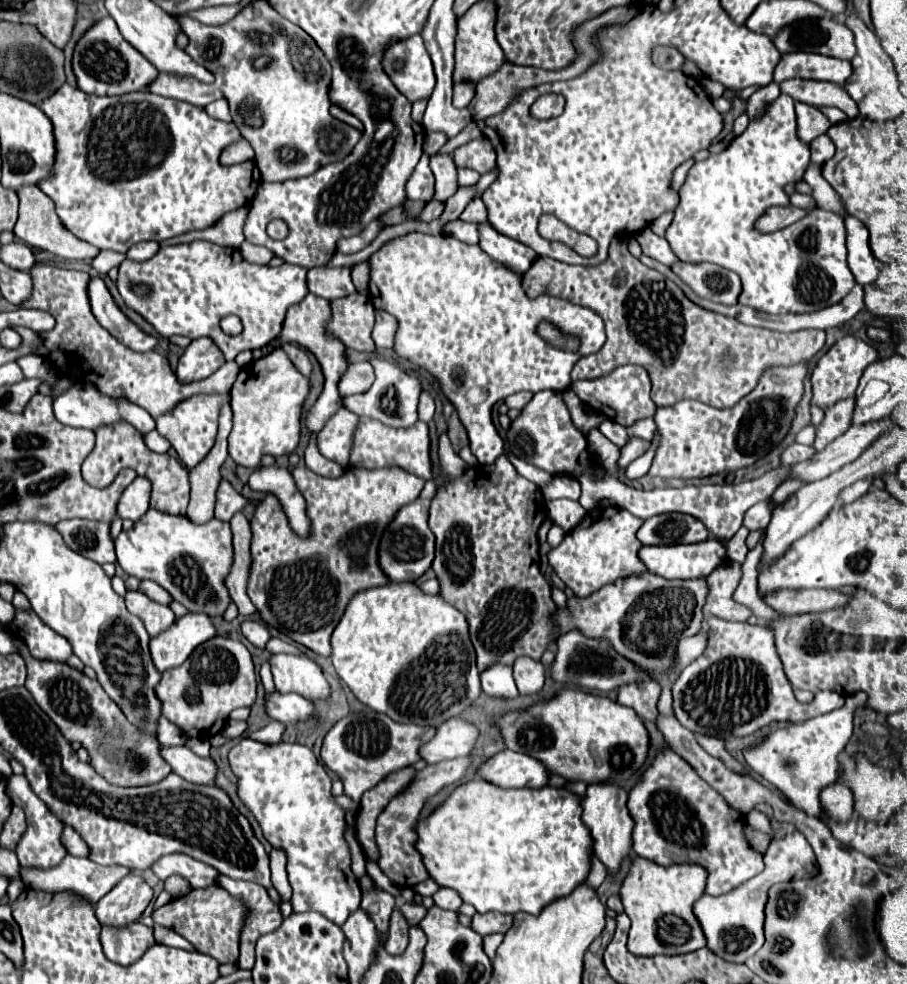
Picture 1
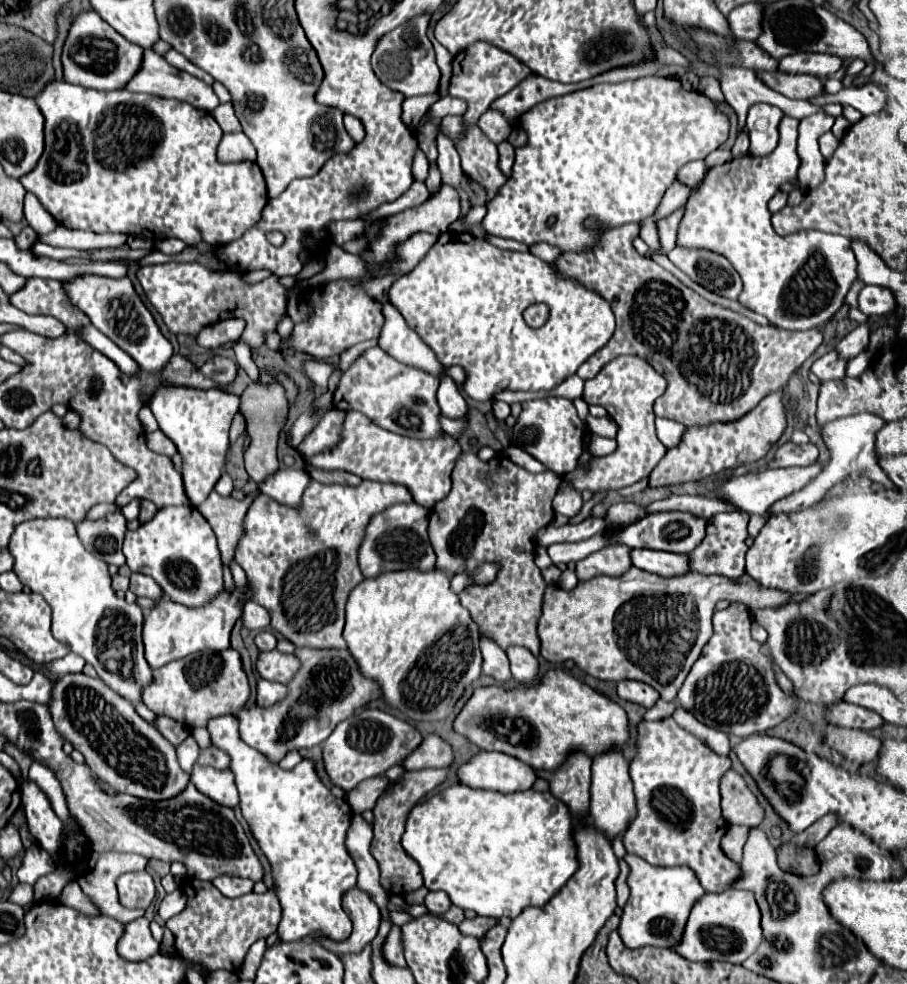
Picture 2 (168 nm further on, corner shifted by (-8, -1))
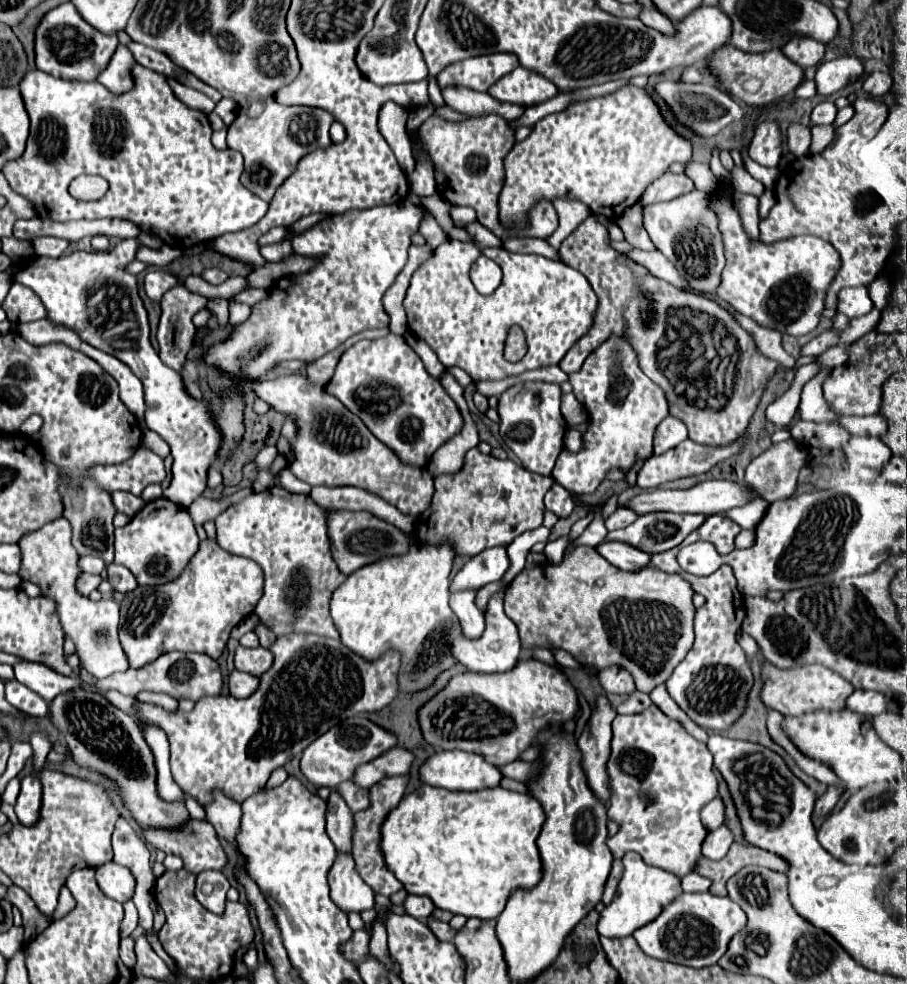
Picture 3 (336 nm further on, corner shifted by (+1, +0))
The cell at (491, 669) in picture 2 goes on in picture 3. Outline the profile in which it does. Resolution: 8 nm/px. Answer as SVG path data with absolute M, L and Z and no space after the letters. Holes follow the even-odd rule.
M473 590L453 592L449 606L457 614L457 618L461 620L465 636L469 636L471 640L481 636L481 632L485 630L485 618L483 618L481 610L475 606L475 592Z

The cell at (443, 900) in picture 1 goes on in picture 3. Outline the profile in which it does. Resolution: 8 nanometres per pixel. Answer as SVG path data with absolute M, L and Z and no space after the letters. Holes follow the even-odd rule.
M413 894L407 896L405 910L407 910L407 914L415 916L417 920L427 922L427 918L429 918L431 912L433 912L433 908L435 908L435 906L433 906L433 902L431 902L427 896L413 896Z

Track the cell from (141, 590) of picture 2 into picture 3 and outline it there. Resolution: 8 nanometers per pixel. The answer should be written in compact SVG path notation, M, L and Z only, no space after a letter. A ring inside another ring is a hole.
M109 564L107 570L109 570L107 580L109 580L109 584L111 584L117 592L127 594L127 592L133 592L133 588L137 588L137 580L135 580L135 576L133 576L125 566Z

